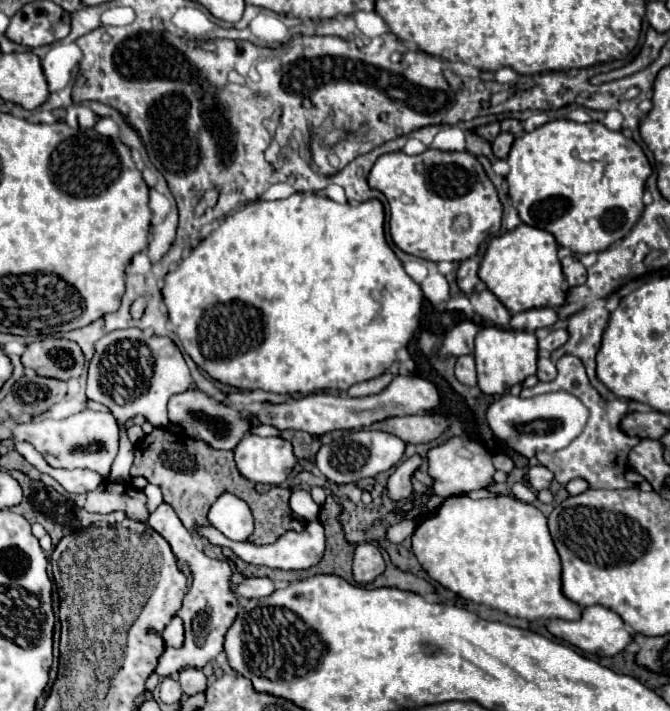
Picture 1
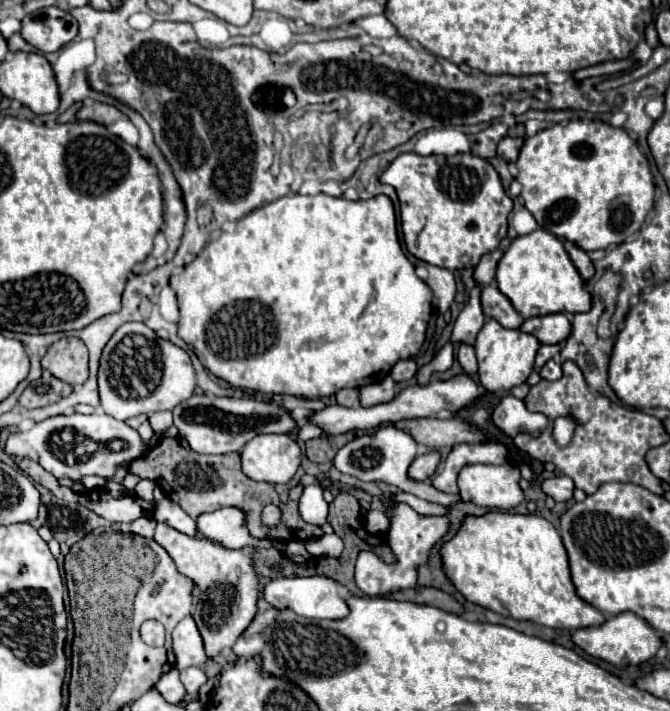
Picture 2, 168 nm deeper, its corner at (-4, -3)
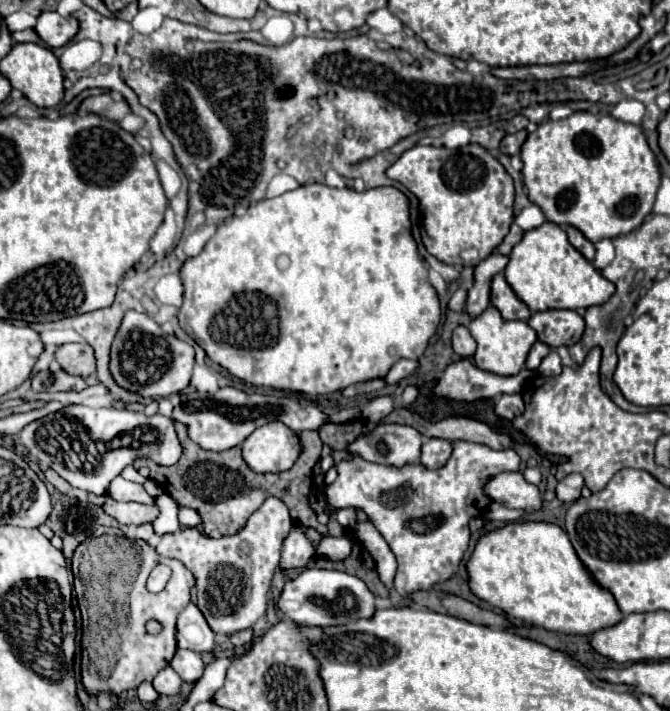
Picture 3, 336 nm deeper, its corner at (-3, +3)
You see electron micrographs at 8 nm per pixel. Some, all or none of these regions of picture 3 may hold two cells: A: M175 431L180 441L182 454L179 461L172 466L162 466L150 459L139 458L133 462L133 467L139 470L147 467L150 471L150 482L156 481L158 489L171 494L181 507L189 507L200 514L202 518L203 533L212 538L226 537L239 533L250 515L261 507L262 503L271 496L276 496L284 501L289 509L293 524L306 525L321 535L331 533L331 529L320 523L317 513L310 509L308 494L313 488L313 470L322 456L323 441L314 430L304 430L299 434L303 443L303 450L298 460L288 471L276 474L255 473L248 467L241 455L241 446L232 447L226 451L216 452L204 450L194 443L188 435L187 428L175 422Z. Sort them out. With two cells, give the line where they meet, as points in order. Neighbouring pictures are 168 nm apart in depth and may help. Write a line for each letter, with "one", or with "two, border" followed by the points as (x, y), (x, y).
A: one

